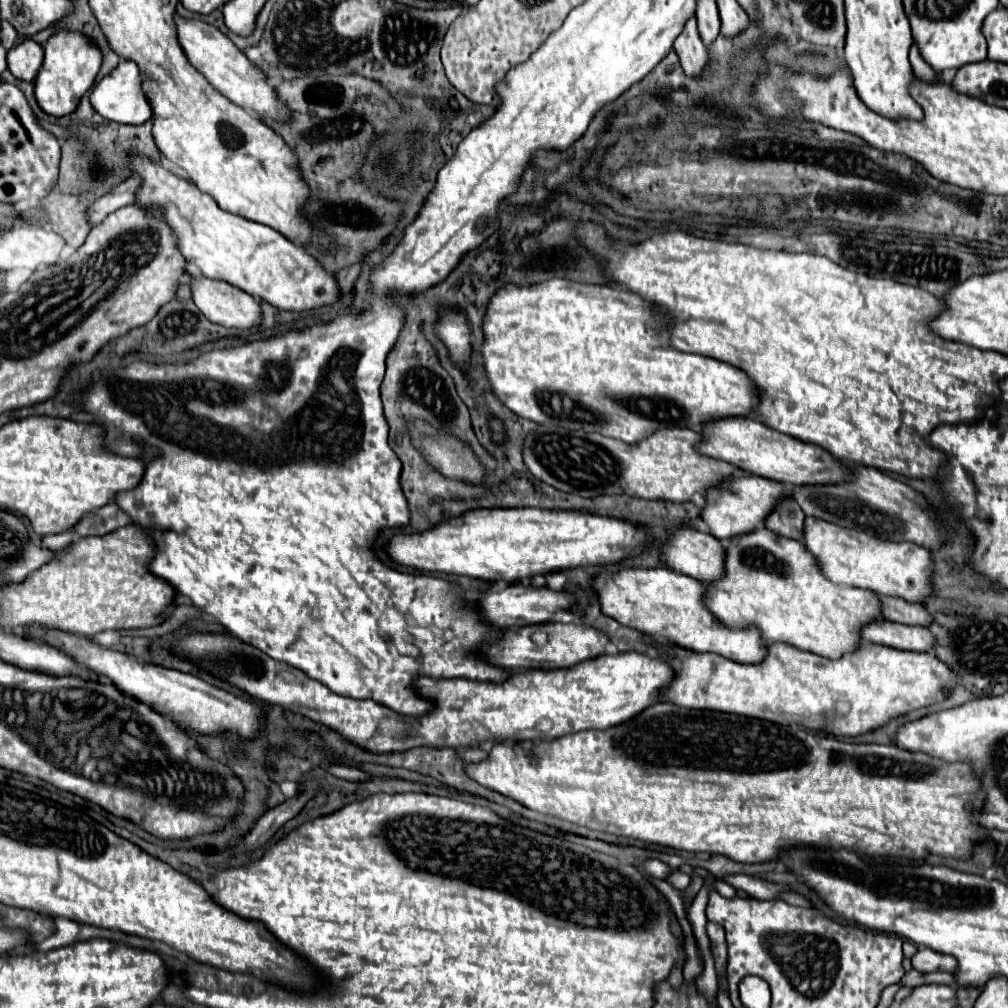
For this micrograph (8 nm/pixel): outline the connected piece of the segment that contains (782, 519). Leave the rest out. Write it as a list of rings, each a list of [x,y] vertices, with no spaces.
[[[792,497],[780,499],[780,503],[776,505],[776,509],[770,511],[770,515],[766,517],[764,525],[772,531],[776,531],[778,535],[790,537],[790,539],[798,539],[802,535],[802,523],[804,523],[804,511],[798,507],[798,503]]]

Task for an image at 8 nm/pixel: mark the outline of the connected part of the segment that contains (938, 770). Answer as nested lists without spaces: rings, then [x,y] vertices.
[[[658,701],[638,713],[636,717],[614,725],[606,731],[580,731],[572,735],[564,735],[554,741],[534,741],[534,743],[498,743],[492,747],[488,757],[480,763],[464,765],[464,771],[476,783],[498,791],[514,801],[522,803],[524,807],[570,821],[574,825],[582,825],[594,831],[604,831],[628,839],[640,839],[646,843],[656,843],[672,849],[686,849],[686,851],[708,851],[720,853],[734,861],[742,863],[762,863],[776,859],[778,853],[786,847],[794,845],[816,845],[816,847],[830,847],[830,849],[852,849],[860,855],[896,855],[896,857],[910,857],[910,859],[924,859],[928,853],[944,855],[944,857],[970,857],[972,845],[984,839],[988,833],[984,827],[976,825],[970,813],[964,811],[964,805],[972,799],[976,805],[982,801],[980,779],[974,777],[972,769],[966,763],[944,763],[940,759],[932,759],[928,755],[912,755],[908,751],[900,751],[896,745],[858,745],[846,743],[838,739],[830,739],[826,735],[810,733],[802,727],[784,727],[764,719],[752,719],[744,715],[730,715],[720,711],[696,711],[684,709],[674,703]]]

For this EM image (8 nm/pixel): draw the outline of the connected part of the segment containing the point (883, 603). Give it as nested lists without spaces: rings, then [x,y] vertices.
[[[878,595],[880,599],[880,611],[882,617],[888,621],[896,623],[906,623],[906,625],[928,625],[932,617],[924,611],[920,603],[908,603],[902,597],[888,597],[888,595]]]

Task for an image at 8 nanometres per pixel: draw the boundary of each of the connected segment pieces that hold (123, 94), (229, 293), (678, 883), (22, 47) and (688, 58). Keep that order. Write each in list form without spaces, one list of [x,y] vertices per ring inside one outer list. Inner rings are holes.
[[[122,59],[120,65],[94,87],[90,95],[90,103],[102,117],[110,121],[126,123],[126,125],[140,125],[152,119],[152,105],[148,105],[148,97],[146,97],[146,91],[142,89],[142,83],[144,79],[138,69],[138,63]]]
[[[186,273],[190,279],[192,299],[206,319],[224,327],[248,329],[262,321],[260,301],[246,291],[224,283],[220,279],[208,279],[204,275]]]
[[[675,870],[667,881],[678,890],[684,890],[688,887],[691,882],[691,878],[688,874],[681,872],[680,870]]]
[[[24,37],[8,51],[8,69],[22,81],[34,81],[42,67],[42,57],[42,45],[38,45],[30,37]]]
[[[694,15],[688,19],[682,33],[676,37],[674,51],[678,53],[686,75],[698,75],[702,71],[702,67],[706,65],[708,53],[706,53],[706,47],[702,43],[702,39],[700,39]]]

